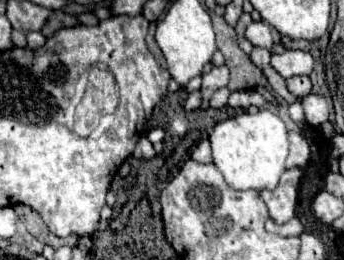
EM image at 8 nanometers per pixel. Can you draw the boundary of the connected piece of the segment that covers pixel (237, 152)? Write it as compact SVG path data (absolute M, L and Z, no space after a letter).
M259 110L257 114L243 112L235 118L227 118L219 122L211 136L213 164L221 170L225 182L233 190L273 190L285 172L287 158L287 130L283 120L271 110Z

